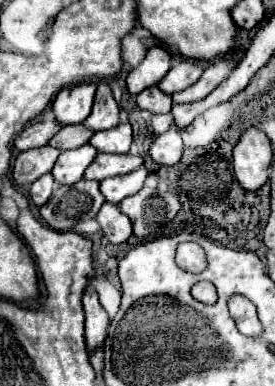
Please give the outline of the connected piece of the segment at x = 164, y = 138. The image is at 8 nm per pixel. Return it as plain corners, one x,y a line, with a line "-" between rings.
171,127
167,133
159,135
153,141
149,153
151,153
153,161
159,163
159,165
167,165
169,167
169,165
179,163
181,153
183,153
183,141
181,141
179,129
177,127

